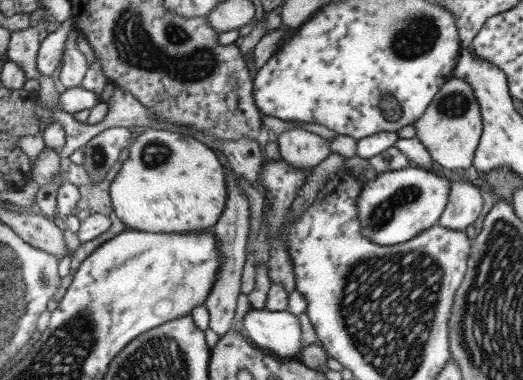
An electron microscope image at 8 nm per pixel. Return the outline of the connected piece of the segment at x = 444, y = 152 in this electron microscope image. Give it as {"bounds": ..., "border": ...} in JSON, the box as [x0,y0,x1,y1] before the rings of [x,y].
{"bounds":[413,77,481,170],"border":[[[456,77],[449,78],[433,96],[425,112],[413,123],[414,139],[429,153],[430,160],[447,170],[470,168],[481,136],[480,109],[472,89]]]}

